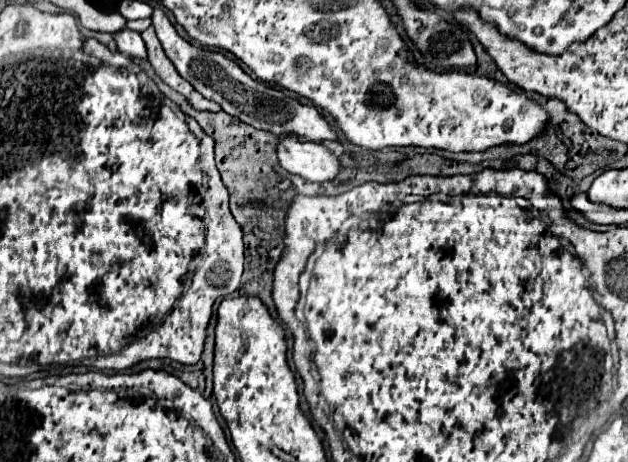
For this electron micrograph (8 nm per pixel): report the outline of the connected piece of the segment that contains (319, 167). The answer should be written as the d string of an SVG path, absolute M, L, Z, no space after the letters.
M280 135L276 151L280 165L288 173L296 173L312 183L334 179L340 169L338 159L322 143L300 141L296 135Z

